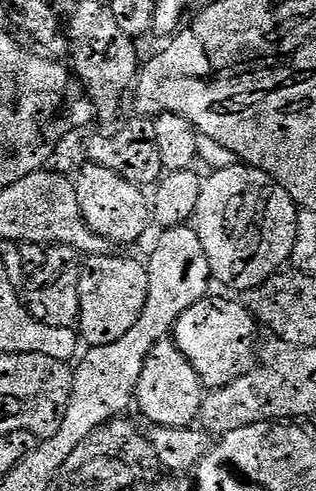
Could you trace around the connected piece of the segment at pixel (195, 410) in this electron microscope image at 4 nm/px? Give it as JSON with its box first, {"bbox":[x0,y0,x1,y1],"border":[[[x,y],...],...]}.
{"bbox":[135,340,203,427],"border":[[[172,340],[155,344],[143,364],[143,376],[139,376],[139,384],[135,395],[136,409],[145,413],[145,418],[153,426],[192,427],[201,413],[203,387],[199,376],[195,376],[195,368],[187,364],[187,356],[179,352]]]}

